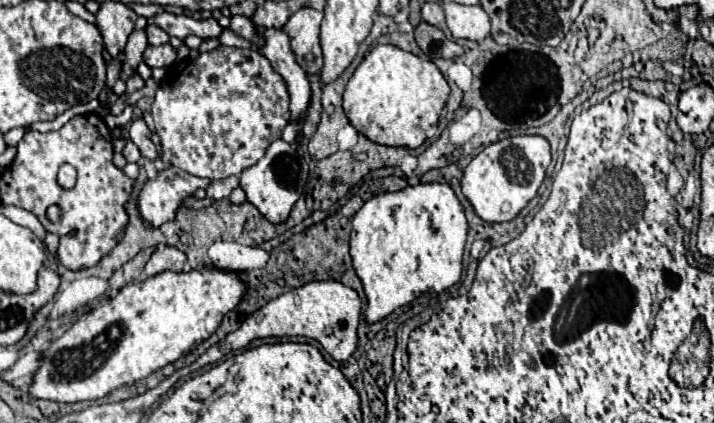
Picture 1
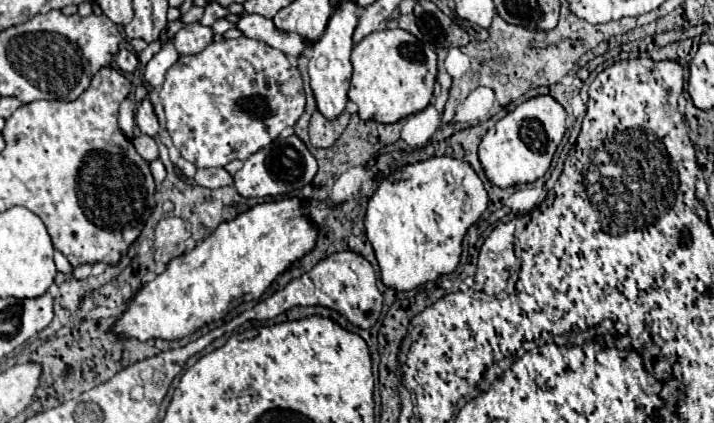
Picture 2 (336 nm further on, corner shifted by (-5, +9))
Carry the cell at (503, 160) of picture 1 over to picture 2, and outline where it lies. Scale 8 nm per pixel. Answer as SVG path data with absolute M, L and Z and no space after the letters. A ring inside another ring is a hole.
M539 95L523 101L515 111L497 121L479 145L479 161L491 183L505 189L543 177L567 129L565 119L567 113L561 103L557 103L551 95Z

